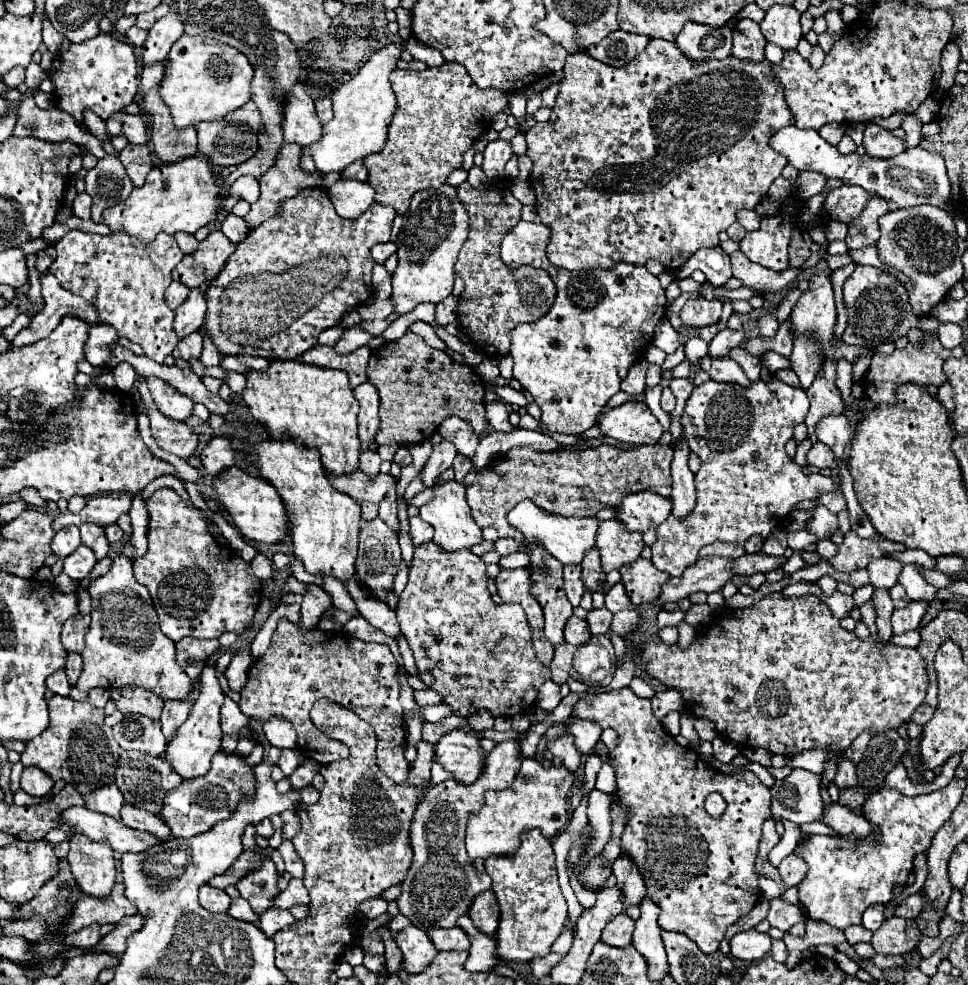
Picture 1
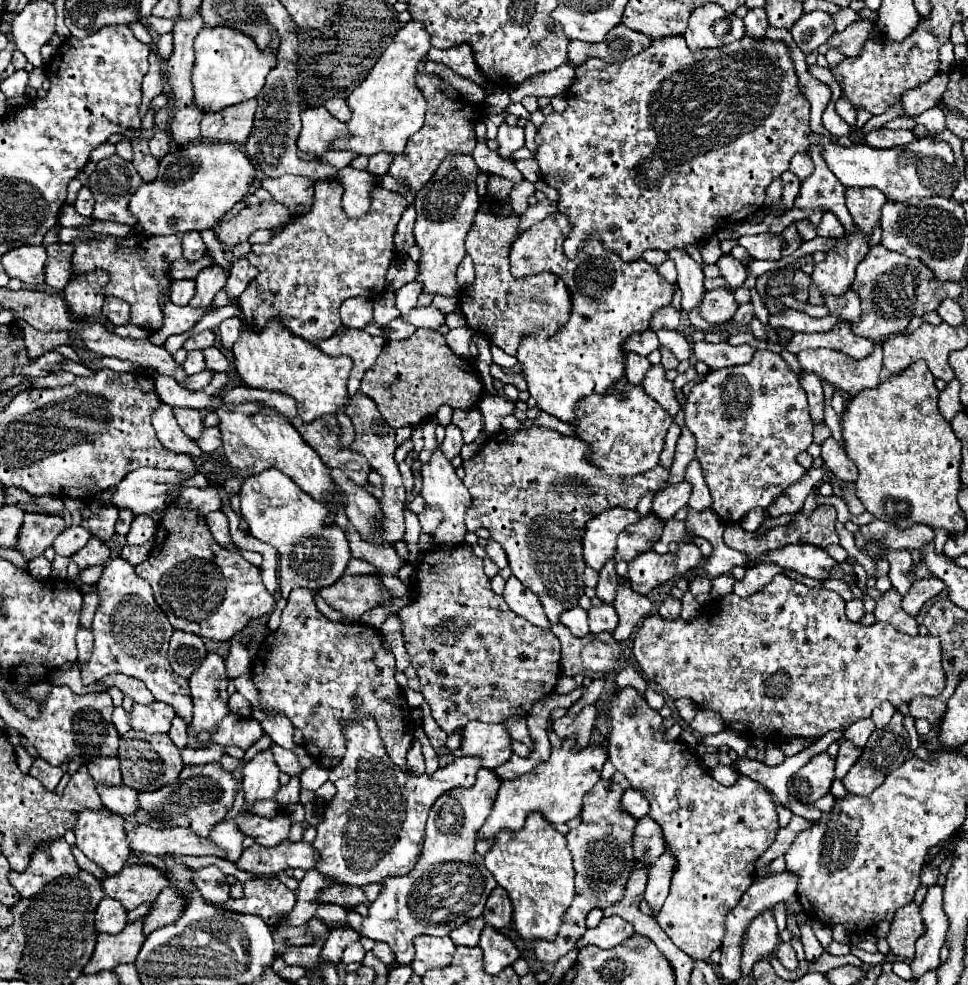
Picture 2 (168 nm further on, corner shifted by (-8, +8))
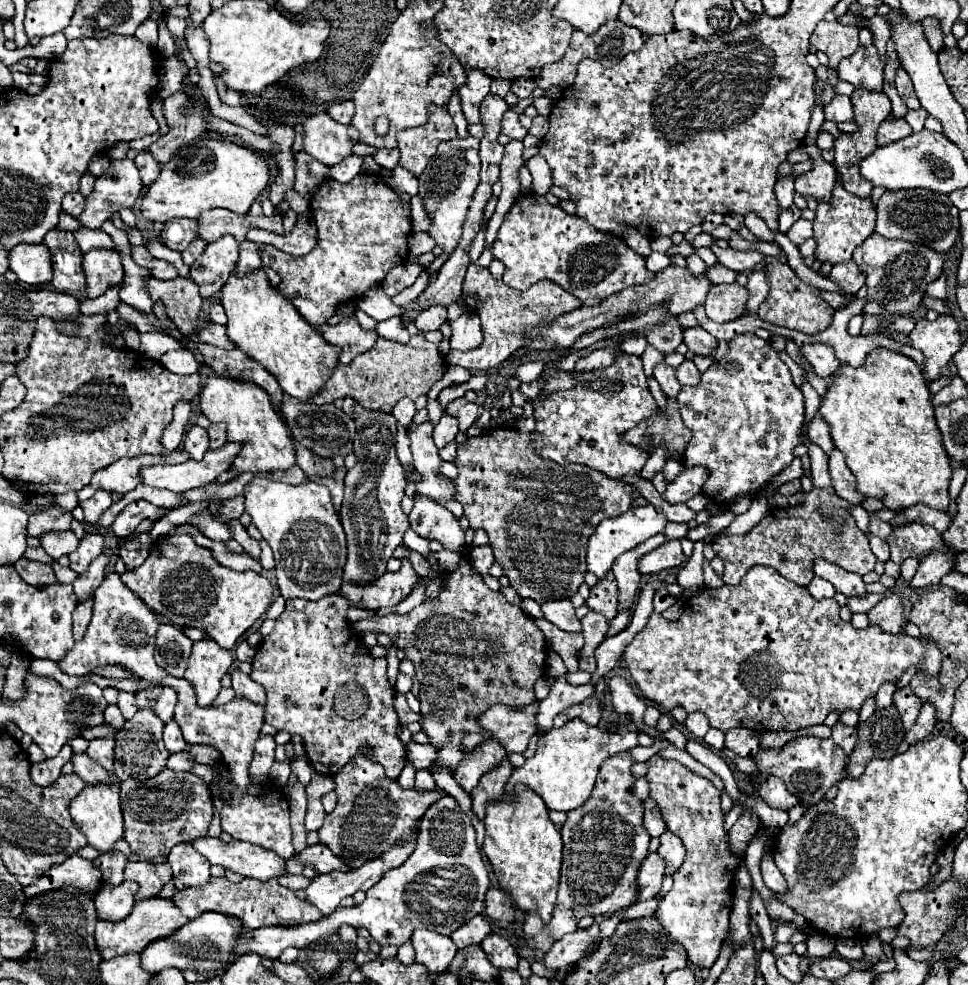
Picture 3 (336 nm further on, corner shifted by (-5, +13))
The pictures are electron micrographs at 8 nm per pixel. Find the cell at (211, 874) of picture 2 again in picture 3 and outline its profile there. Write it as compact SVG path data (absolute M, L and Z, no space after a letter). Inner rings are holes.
M191 843L175 845L167 861L173 869L173 875L187 887L201 887L211 879L209 875L211 863L201 853L197 853Z

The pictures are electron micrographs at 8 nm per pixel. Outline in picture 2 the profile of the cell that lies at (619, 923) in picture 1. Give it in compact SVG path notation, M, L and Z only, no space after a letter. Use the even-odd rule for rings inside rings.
M610 916L610 918L602 918L602 922L596 928L588 928L588 932L578 940L578 948L594 944L600 948L614 948L618 944L622 944L626 938L630 938L634 934L634 928L630 926L630 922L618 918L618 916Z

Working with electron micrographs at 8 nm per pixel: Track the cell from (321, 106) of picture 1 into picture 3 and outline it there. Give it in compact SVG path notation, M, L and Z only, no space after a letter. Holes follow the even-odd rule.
M345 101L345 103L335 103L335 105L331 105L329 107L329 117L331 119L335 119L337 123L343 123L343 125L347 125L347 123L351 123L351 119L353 119L353 115L355 115L355 105L353 105L353 101Z

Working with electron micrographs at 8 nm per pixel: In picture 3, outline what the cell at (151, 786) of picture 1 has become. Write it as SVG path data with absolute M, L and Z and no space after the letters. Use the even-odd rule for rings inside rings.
M149 707L137 709L133 719L125 721L125 727L115 735L115 775L119 781L145 781L165 769L169 753L163 745L163 727L165 723Z

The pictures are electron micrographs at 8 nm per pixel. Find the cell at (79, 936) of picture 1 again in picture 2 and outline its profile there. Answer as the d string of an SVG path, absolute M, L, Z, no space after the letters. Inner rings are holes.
M104 898L94 916L94 928L98 932L106 934L118 934L126 926L126 910L122 910L122 904L114 902L112 898Z

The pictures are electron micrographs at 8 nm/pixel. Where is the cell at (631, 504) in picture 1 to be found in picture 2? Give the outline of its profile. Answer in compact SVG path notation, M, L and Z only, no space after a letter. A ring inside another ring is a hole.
M680 482L680 484L672 484L664 490L660 490L654 500L652 500L652 512L658 514L664 520L670 520L680 508L684 508L688 504L688 498L692 494L692 486L690 482Z

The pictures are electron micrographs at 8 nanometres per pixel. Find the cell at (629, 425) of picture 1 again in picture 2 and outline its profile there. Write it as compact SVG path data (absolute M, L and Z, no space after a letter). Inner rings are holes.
M622 380L618 390L612 390L602 398L586 398L586 402L582 402L582 418L574 422L574 426L578 426L576 436L594 446L594 454L590 456L592 462L606 470L606 474L618 476L640 474L654 468L664 448L670 424L672 416L652 400L640 384L632 386L628 380Z

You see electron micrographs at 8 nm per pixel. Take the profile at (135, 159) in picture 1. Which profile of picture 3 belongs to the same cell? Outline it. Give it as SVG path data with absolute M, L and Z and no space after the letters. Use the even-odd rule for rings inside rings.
M139 153L135 157L135 165L141 175L143 187L149 187L157 177L159 177L159 163L149 155L149 153Z

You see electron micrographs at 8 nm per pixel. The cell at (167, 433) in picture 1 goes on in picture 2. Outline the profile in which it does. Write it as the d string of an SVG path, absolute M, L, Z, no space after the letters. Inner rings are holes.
M204 428L204 430L202 430L202 436L198 438L198 446L200 446L202 452L210 454L210 452L214 452L220 444L222 444L222 436L220 436L220 430L218 430L218 428Z

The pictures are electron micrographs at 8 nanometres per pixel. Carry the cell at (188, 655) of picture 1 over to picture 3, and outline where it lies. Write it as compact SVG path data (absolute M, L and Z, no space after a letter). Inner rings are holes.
M161 625L155 635L155 661L173 677L183 677L193 641L175 625Z

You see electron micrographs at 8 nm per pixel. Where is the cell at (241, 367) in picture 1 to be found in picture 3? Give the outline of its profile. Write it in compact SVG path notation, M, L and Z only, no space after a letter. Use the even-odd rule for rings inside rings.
M213 303L213 305L209 307L209 321L211 321L211 323L221 323L221 325L227 323L225 309L223 309L221 303Z

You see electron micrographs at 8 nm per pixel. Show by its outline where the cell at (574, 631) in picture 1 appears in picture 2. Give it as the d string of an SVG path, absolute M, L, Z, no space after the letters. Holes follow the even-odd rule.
M574 606L574 608L566 610L566 612L562 612L560 622L564 626L568 626L570 632L574 636L578 636L578 638L590 634L590 630L588 630L588 612L584 608L580 608L580 606Z

